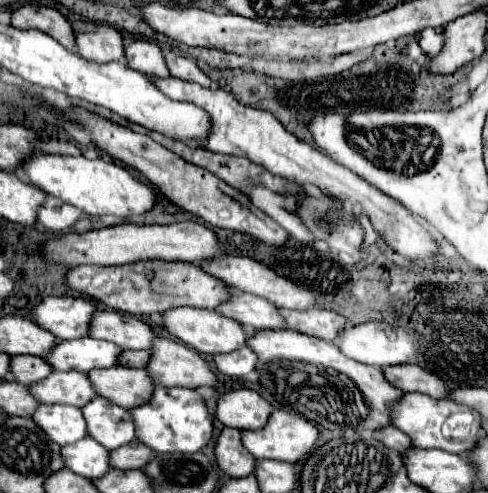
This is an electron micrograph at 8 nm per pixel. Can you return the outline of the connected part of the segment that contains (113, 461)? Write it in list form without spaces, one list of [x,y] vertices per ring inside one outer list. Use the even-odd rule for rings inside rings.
[[[134,440],[134,442],[110,452],[110,466],[116,470],[142,468],[150,460],[150,454],[154,454],[154,452],[148,446],[142,446]]]

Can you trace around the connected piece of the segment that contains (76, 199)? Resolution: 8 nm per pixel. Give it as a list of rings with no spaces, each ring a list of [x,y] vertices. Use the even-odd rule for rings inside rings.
[[[34,154],[22,170],[28,176],[28,182],[44,190],[46,194],[52,194],[54,198],[60,198],[66,204],[72,204],[80,210],[84,210],[90,216],[104,216],[112,214],[118,218],[128,218],[134,214],[142,214],[154,208],[156,204],[156,192],[138,182],[130,176],[128,170],[114,162],[104,162],[102,158],[84,158],[84,156],[54,156],[54,154]]]

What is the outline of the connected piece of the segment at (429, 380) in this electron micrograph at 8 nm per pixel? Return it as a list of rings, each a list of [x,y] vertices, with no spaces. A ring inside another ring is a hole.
[[[398,364],[398,366],[386,366],[384,378],[400,388],[402,392],[420,392],[430,394],[432,398],[446,398],[446,386],[442,380],[436,378],[436,374],[430,374],[428,370],[420,368],[418,364]]]

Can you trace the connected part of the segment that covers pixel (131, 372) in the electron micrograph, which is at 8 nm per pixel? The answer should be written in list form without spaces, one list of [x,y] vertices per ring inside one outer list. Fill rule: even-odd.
[[[112,366],[106,370],[90,370],[86,372],[88,380],[92,382],[98,396],[130,410],[134,406],[142,406],[146,398],[150,398],[150,390],[154,384],[146,370],[126,368],[126,366]]]

